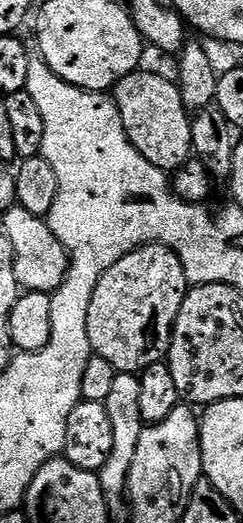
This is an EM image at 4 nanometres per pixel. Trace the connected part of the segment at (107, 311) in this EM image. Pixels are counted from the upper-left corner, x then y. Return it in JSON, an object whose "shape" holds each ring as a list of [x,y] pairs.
{"shape":[[[140,246],[134,252],[122,256],[122,260],[118,260],[114,268],[106,271],[102,280],[98,280],[94,296],[90,300],[86,332],[90,336],[93,355],[114,364],[117,374],[137,376],[143,374],[146,368],[150,368],[150,364],[165,361],[170,352],[174,324],[178,320],[182,300],[186,300],[189,289],[182,260],[168,246]]]}

